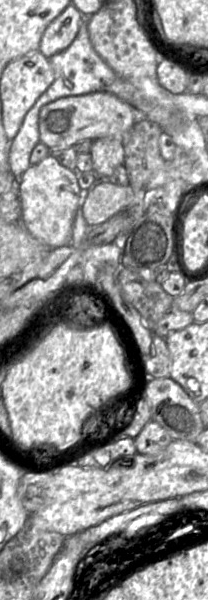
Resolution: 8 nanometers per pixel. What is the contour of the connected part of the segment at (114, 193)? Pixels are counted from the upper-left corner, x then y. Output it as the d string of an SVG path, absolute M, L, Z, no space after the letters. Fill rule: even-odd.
M97 176L81 207L84 219L89 226L105 223L114 215L125 211L134 197L135 192L130 185L117 185Z

